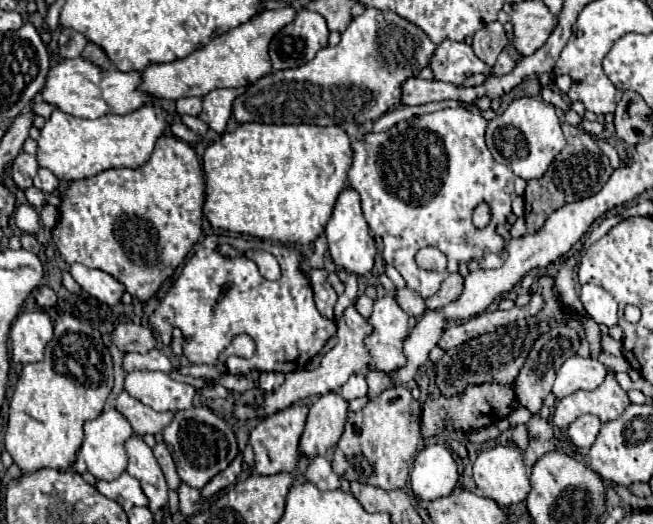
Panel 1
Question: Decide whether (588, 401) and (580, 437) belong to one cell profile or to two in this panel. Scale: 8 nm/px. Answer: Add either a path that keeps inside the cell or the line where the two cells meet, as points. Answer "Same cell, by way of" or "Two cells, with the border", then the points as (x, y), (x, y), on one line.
Two cells, with the border (565, 432), (572, 422), (575, 422), (584, 414), (595, 414), (603, 423)

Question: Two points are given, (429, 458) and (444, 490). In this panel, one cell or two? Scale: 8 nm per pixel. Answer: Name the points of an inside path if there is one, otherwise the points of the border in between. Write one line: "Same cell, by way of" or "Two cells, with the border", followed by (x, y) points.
Same cell, by way of (437, 474)

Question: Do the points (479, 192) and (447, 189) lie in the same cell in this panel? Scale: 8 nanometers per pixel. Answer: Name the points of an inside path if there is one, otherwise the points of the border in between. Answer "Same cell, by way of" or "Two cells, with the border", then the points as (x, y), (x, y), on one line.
Same cell, by way of (473, 189)

